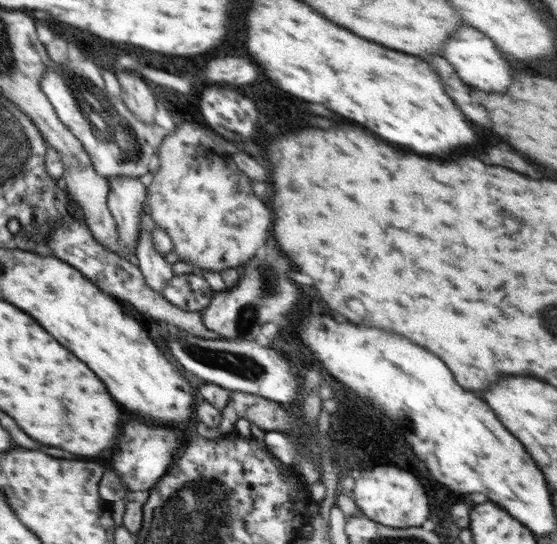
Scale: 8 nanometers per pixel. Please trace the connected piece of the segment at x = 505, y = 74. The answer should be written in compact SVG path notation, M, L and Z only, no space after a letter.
M468 26L460 28L456 32L456 36L452 40L448 40L448 46L444 46L444 58L454 66L454 70L458 72L458 76L466 84L476 86L480 90L504 94L512 84L514 70L508 64L508 60L504 58L502 50L498 50L496 44L486 34L482 34L478 30L474 30L474 28L468 28Z

